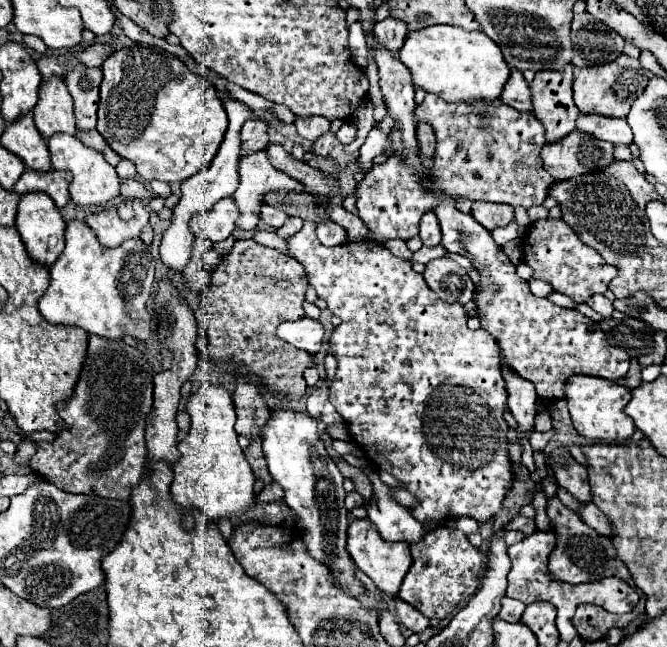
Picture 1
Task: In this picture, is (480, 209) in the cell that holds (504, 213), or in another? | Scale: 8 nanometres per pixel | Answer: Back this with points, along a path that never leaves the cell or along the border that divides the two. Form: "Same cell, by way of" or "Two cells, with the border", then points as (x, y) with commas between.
Same cell, by way of (492, 210)

